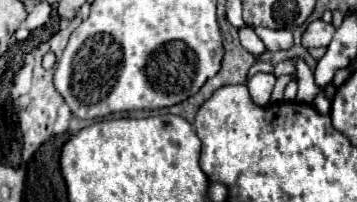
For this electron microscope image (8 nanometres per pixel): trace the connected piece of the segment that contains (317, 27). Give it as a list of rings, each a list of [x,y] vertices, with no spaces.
[[[314,20],[308,24],[304,36],[302,36],[302,46],[312,48],[312,46],[328,46],[332,36],[334,36],[334,24],[326,24],[324,20]]]

